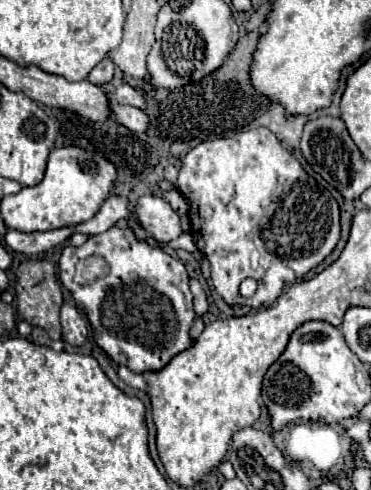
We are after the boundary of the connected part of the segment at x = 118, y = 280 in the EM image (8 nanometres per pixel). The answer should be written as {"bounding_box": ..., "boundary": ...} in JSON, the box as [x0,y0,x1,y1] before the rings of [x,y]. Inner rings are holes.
{"bounding_box":[59,226,197,374],"boundary":[[[111,226],[107,232],[91,236],[83,246],[65,246],[61,252],[61,258],[59,258],[59,278],[61,278],[63,286],[71,292],[77,308],[81,312],[85,312],[85,316],[93,328],[95,342],[99,344],[99,348],[103,348],[109,354],[109,358],[115,364],[127,366],[129,370],[133,370],[137,374],[157,372],[157,370],[165,368],[173,356],[187,350],[189,346],[193,346],[189,330],[191,330],[197,314],[193,310],[189,276],[187,276],[183,262],[179,262],[179,258],[173,258],[171,254],[163,252],[161,248],[155,248],[155,246],[147,244],[145,240],[139,240],[131,228],[121,230],[117,226]],[[89,258],[101,258],[105,272],[95,276],[93,280],[81,280],[79,266],[83,264],[83,268],[85,268],[85,260],[89,260]]]}

